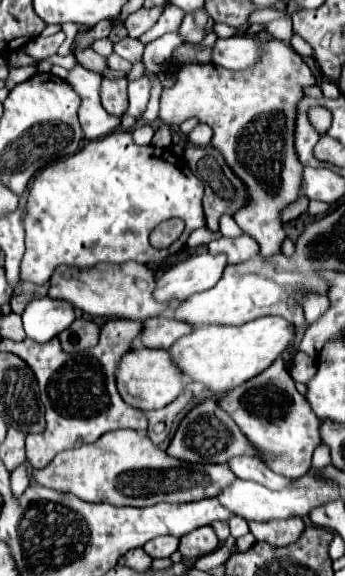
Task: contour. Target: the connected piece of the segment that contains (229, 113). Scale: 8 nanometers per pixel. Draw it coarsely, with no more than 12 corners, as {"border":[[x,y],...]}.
{"border":[[269,40],[245,72],[183,66],[165,128],[195,116],[247,186],[263,256],[301,194],[295,106],[315,76]]}

